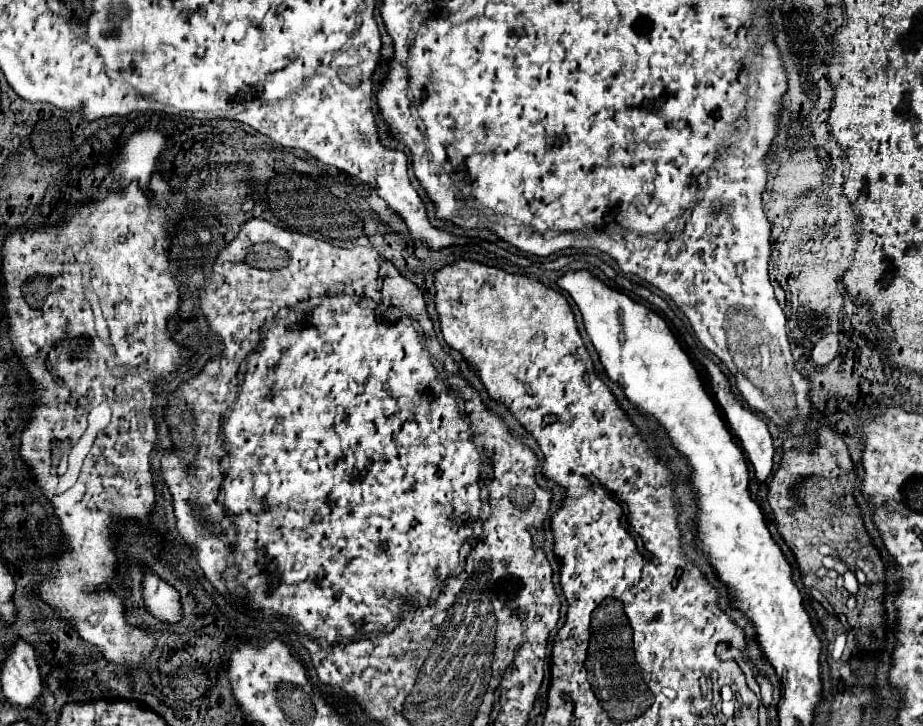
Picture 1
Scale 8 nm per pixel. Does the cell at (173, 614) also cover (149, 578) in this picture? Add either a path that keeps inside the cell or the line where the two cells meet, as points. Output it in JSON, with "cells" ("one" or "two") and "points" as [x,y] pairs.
{"cells":"one","points":[[149,593]]}

